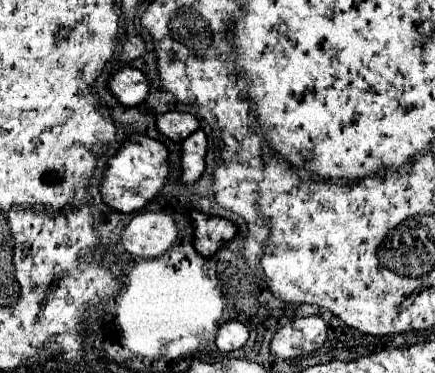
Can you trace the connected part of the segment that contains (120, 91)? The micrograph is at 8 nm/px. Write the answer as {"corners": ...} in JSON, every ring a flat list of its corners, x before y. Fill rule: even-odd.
{"corners":[[122,68,120,72,116,72,110,78,108,86,110,86,112,94,124,106,138,106,150,94,150,86,148,86,146,76,140,70,136,70,136,68]]}

